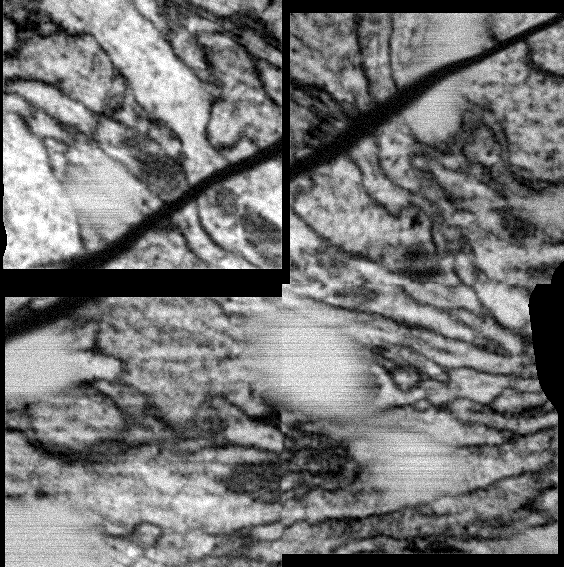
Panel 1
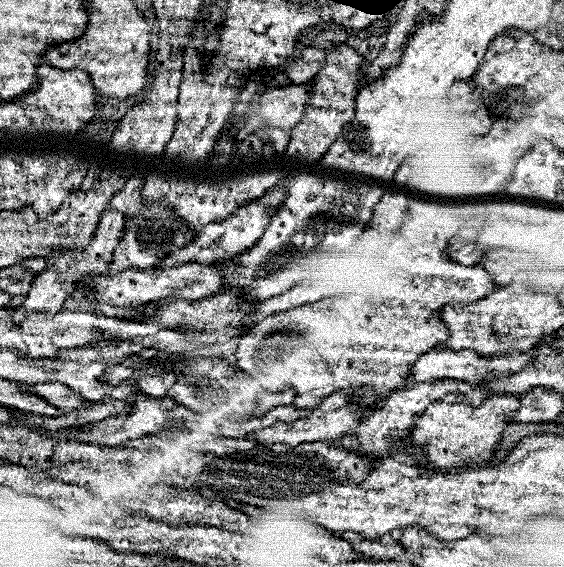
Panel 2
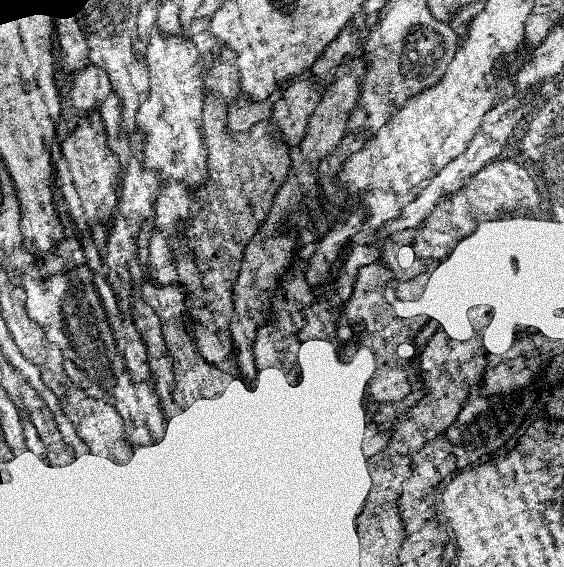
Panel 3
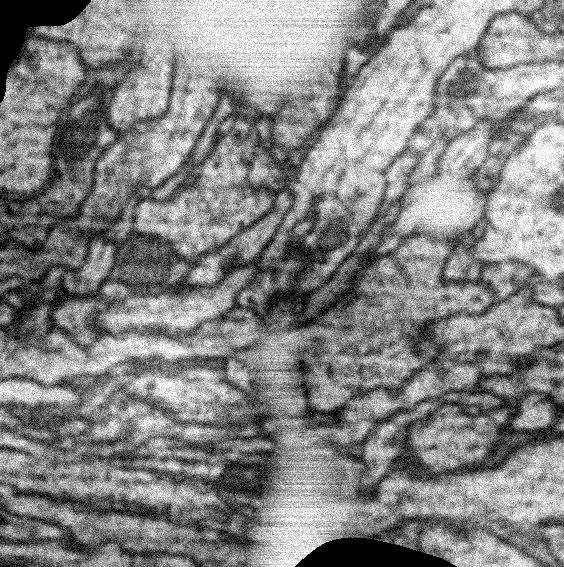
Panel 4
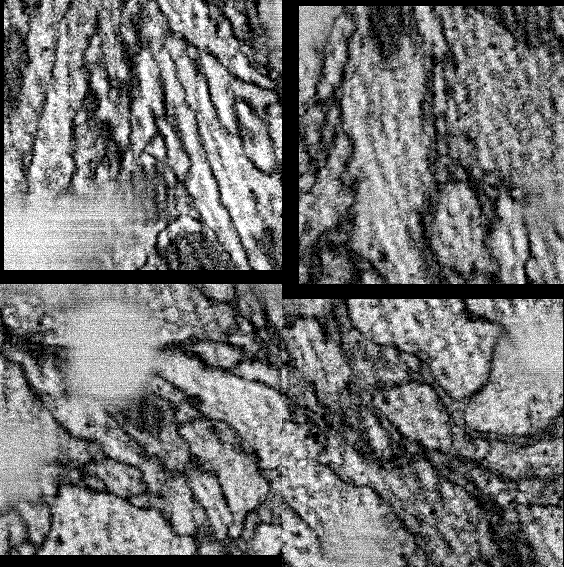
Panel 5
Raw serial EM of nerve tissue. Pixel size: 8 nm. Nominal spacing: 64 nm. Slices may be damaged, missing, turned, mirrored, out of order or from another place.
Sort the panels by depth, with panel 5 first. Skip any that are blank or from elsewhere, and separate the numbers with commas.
5, 1, 2, 4, 3

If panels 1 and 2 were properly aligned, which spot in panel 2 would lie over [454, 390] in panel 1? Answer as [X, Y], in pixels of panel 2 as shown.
[111, 388]

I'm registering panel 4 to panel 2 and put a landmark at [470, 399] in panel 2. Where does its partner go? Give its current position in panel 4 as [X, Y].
[477, 407]

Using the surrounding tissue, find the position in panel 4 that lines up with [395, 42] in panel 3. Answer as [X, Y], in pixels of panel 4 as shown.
[482, 108]

